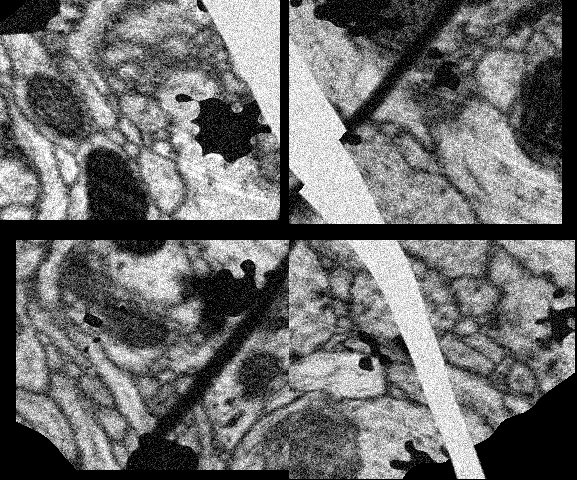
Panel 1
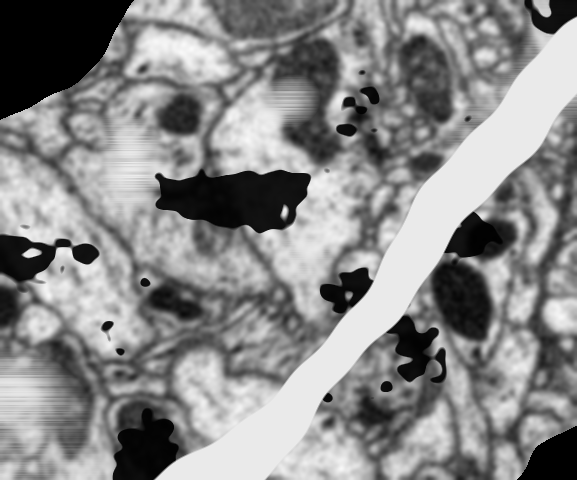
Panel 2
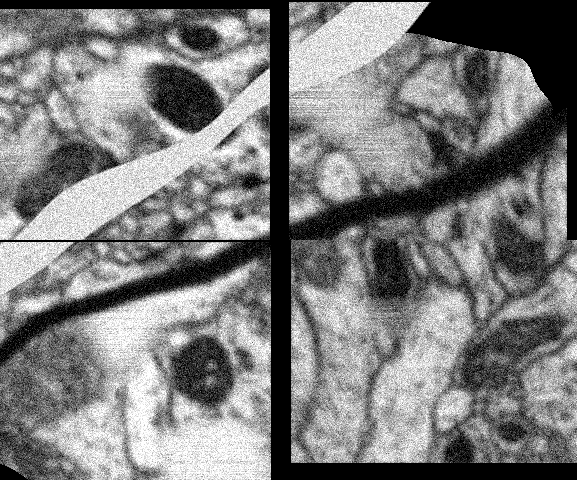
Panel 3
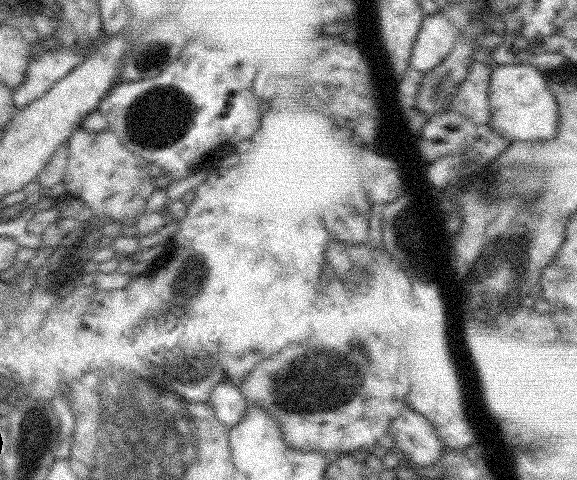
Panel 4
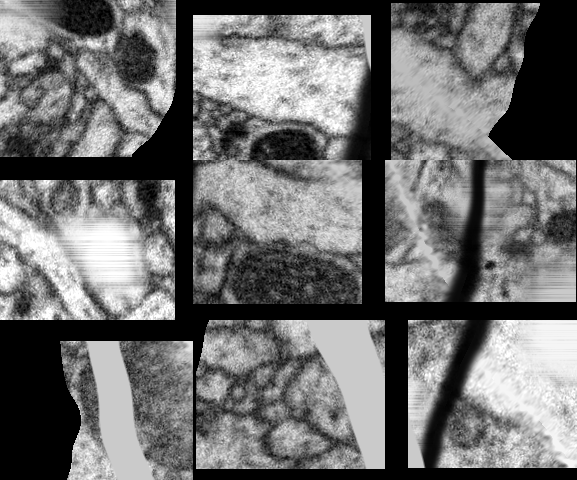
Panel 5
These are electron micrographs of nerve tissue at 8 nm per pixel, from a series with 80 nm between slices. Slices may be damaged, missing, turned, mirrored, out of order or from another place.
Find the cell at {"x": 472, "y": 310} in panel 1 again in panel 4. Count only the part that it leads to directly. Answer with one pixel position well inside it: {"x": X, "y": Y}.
{"x": 418, "y": 439}

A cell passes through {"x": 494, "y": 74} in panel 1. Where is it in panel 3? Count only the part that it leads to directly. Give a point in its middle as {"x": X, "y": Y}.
{"x": 452, "y": 407}

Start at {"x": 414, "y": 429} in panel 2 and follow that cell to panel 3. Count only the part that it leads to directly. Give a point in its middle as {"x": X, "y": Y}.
{"x": 432, "y": 86}

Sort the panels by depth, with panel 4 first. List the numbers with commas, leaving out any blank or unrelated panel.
4, 3, 2, 5, 1

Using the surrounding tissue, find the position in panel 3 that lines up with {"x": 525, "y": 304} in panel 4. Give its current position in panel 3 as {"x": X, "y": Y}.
{"x": 507, "y": 382}

